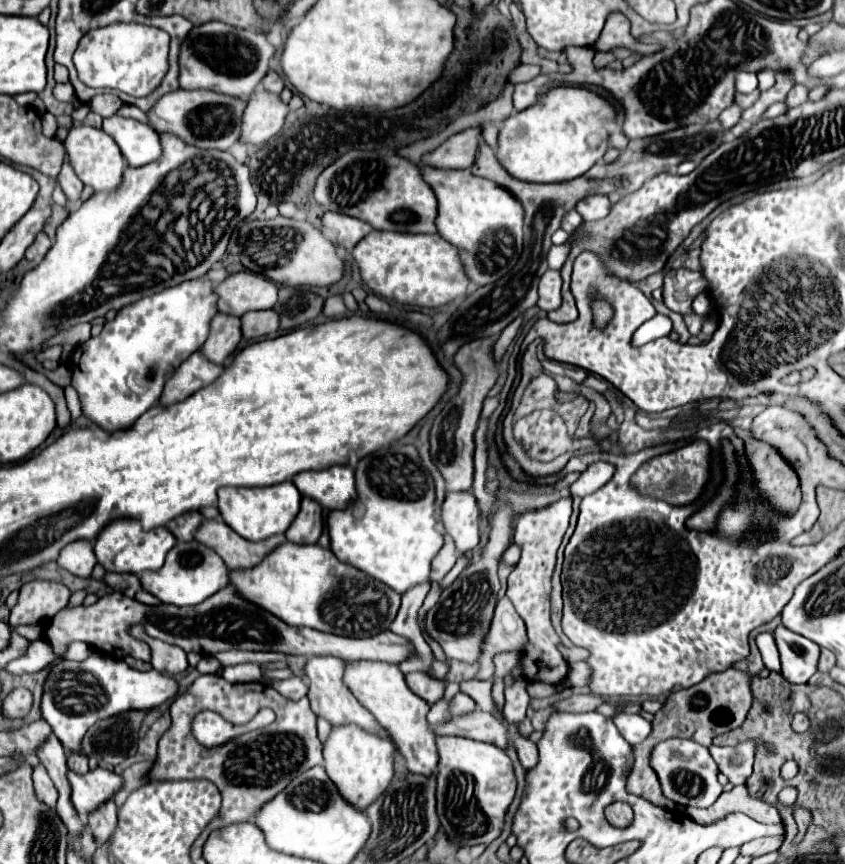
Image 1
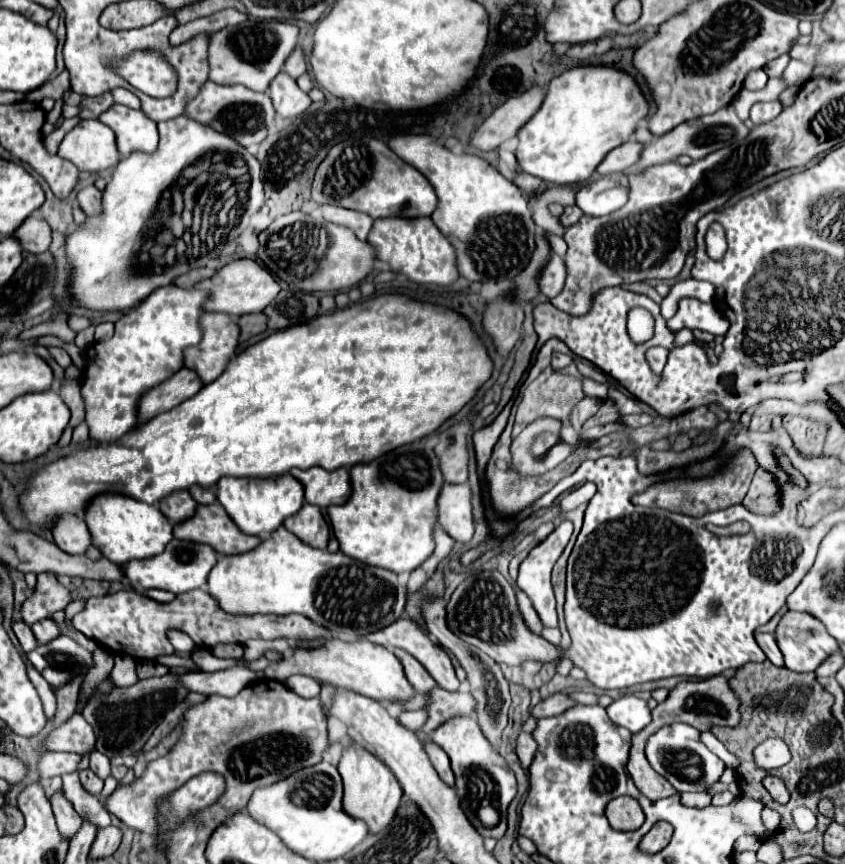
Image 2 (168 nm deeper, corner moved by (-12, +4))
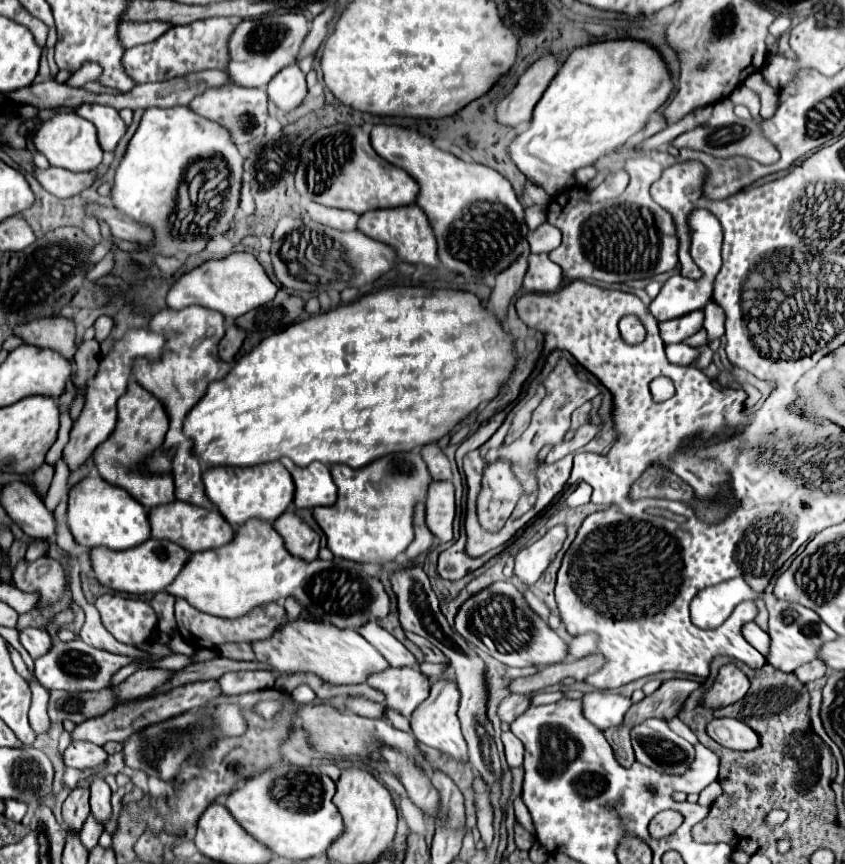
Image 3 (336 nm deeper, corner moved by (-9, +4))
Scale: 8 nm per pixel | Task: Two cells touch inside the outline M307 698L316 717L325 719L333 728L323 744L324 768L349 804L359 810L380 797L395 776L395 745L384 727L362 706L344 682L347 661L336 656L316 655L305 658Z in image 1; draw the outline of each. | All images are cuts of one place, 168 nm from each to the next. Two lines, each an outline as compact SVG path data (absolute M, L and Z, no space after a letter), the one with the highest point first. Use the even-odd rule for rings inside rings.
M316 655L305 658L303 663L306 663L306 668L304 668L306 676L303 674L303 678L307 683L307 698L317 718L325 719L332 727L353 723L353 725L361 726L365 730L379 734L380 737L389 739L387 730L376 722L374 716L358 702L353 692L345 685L343 677L347 661L336 656Z
M353 723L333 727L329 733L323 744L324 768L343 798L359 810L366 811L366 807L386 791L395 776L395 745L391 739Z

